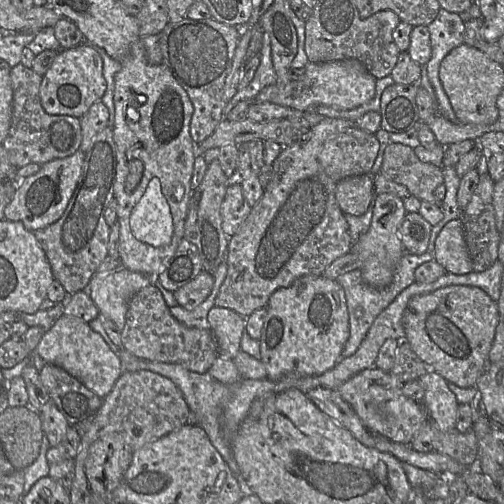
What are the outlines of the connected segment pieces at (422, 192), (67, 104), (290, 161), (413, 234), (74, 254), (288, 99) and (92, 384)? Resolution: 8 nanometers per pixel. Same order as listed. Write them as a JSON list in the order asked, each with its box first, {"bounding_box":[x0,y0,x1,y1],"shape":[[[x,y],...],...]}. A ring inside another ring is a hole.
[{"bounding_box":[381,143,444,208],"shape":[[[389,143],[384,152],[381,172],[387,179],[405,186],[411,195],[421,201],[427,201],[442,208],[443,202],[435,196],[436,188],[444,184],[442,169],[431,163],[422,162],[413,148],[401,143]]]},{"bounding_box":[41,42,107,119],"shape":[[[87,42],[74,48],[60,49],[42,77],[41,104],[50,115],[69,115],[80,119],[95,102],[102,99],[107,88],[101,55],[94,45]]]},{"bounding_box":[215,117,357,318],"shape":[[[325,117],[311,128],[311,137],[305,144],[282,148],[272,164],[273,176],[261,199],[251,208],[250,214],[237,233],[229,237],[226,256],[227,275],[215,299],[216,307],[233,310],[247,318],[257,309],[266,308],[270,296],[277,289],[289,287],[304,276],[322,275],[332,262],[350,252],[352,246],[349,226],[335,198],[337,183],[321,168],[318,154],[330,137],[352,127],[357,127],[357,123]]]},{"bounding_box":[399,212,432,255],"shape":[[[407,212],[399,236],[408,253],[421,255],[427,251],[431,231],[432,225],[419,212]]]},{"bounding_box":[34,127,117,296],"shape":[[[106,127],[94,137],[85,153],[77,187],[61,218],[34,232],[49,262],[53,279],[62,285],[67,296],[84,291],[108,256],[110,226],[105,221],[104,213],[114,199],[117,158],[113,127]]]},{"bounding_box":[252,58,376,111],"shape":[[[349,58],[327,63],[308,62],[304,69],[305,74],[300,80],[290,81],[284,86],[269,85],[262,89],[252,102],[270,102],[297,111],[306,111],[315,105],[354,109],[375,96],[376,78],[357,59]]]},{"bounding_box":[35,315,123,399],"shape":[[[62,315],[44,333],[35,352],[45,363],[56,365],[78,379],[85,387],[104,399],[123,373],[120,357],[107,346],[103,338],[82,319]]]}]

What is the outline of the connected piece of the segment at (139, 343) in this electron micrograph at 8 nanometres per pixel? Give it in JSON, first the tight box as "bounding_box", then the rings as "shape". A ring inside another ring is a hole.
{"bounding_box":[121,284,218,374],"shape":[[[150,284],[129,301],[125,325],[121,331],[122,347],[138,358],[180,364],[190,371],[205,374],[218,357],[217,342],[210,330],[189,328],[177,321],[154,285]]]}

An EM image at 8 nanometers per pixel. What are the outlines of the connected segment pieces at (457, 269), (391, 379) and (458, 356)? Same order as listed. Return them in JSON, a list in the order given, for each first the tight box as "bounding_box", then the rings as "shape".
[{"bounding_box":[434,219,473,275],"shape":[[[461,219],[451,220],[440,231],[435,242],[434,259],[448,273],[463,275],[473,271]]]},{"bounding_box":[336,366,429,445],"shape":[[[374,366],[353,375],[336,391],[369,431],[393,442],[408,445],[415,432],[424,423],[428,423],[429,417],[421,402],[414,401],[402,393],[404,384],[390,371],[383,371]]]},{"bounding_box":[402,285,498,388],"shape":[[[464,285],[446,286],[432,293],[413,297],[409,301],[402,319],[405,339],[416,355],[447,382],[461,388],[475,387],[477,379],[488,366],[488,355],[498,322],[497,302],[482,289]]]}]

